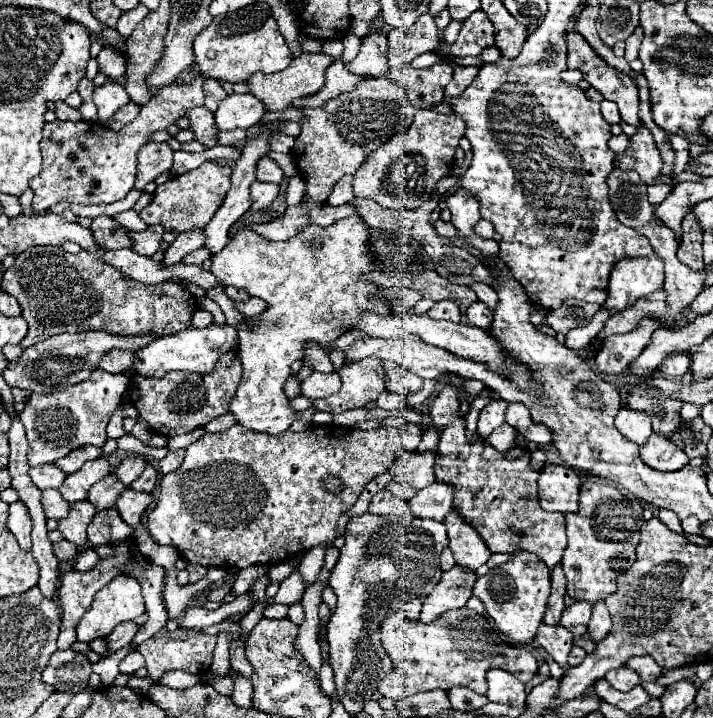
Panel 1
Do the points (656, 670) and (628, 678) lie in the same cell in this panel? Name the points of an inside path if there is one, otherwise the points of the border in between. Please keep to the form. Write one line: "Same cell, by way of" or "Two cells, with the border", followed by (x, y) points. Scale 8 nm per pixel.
Two cells, with the border (626, 666), (635, 669), (636, 673), (638, 673), (641, 680)

